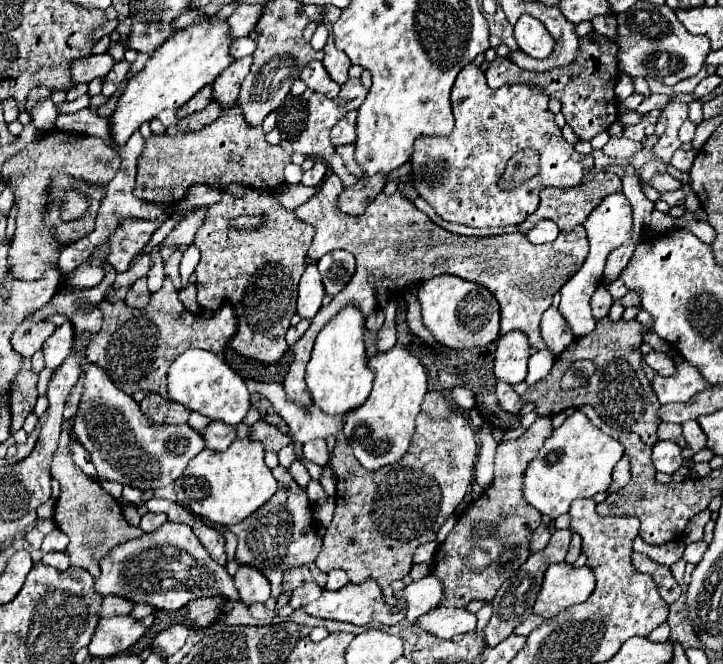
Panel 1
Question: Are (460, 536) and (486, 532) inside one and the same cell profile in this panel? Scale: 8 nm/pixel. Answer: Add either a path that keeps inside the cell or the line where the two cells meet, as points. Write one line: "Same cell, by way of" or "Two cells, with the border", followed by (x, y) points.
Same cell, by way of (474, 538)

